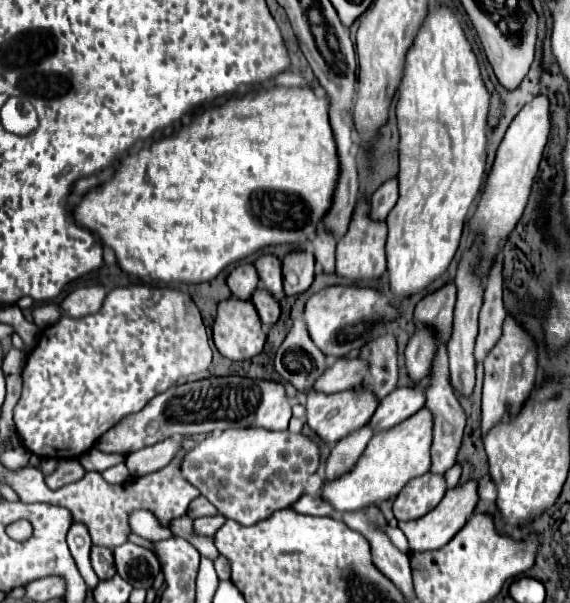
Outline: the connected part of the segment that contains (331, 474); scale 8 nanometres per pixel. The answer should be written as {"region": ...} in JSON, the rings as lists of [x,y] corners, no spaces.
{"region":[[[363,426],[361,430],[349,434],[347,438],[339,440],[333,450],[331,450],[331,456],[327,458],[325,462],[325,474],[329,480],[349,472],[353,468],[353,462],[359,460],[361,452],[365,450],[369,438],[373,436],[373,432],[369,430],[369,426]]]}

